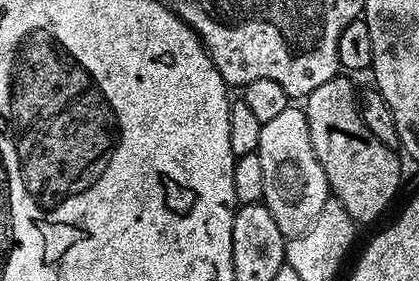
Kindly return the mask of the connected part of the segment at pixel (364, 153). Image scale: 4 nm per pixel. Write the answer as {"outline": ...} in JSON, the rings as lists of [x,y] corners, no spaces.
{"outline":[[[339,73],[331,81],[319,85],[319,89],[304,96],[303,110],[311,129],[311,145],[315,149],[315,157],[319,157],[319,165],[323,165],[323,173],[327,173],[332,198],[339,200],[343,209],[347,209],[354,224],[361,225],[375,222],[396,197],[397,186],[401,183],[401,163],[397,160],[398,152],[383,145],[383,141],[363,125],[359,99],[353,96],[353,83],[348,78],[352,79],[348,74]]]}

